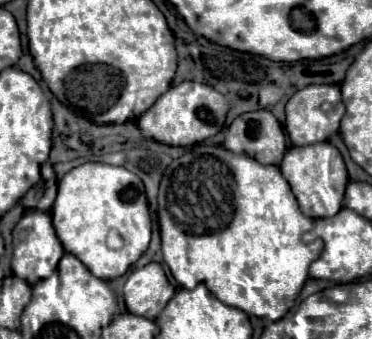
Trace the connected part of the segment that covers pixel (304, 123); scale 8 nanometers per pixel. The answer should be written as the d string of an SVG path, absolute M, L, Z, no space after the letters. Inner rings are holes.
M308 85L292 95L286 103L286 131L294 145L312 145L326 141L332 133L338 131L340 119L346 107L340 97L340 87L336 85Z

